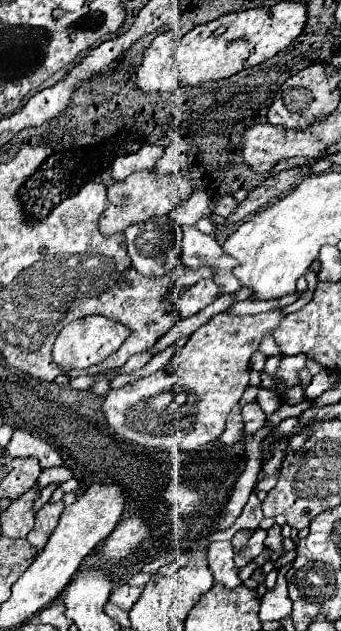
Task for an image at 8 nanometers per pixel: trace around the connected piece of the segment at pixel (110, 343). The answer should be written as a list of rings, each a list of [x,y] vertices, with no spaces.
[[[99,314],[85,316],[81,320],[67,324],[59,332],[57,342],[53,346],[53,360],[65,370],[69,370],[69,368],[89,368],[89,366],[105,360],[109,354],[113,354],[125,342],[127,336],[131,336],[131,328],[123,326],[121,322],[113,322],[113,320],[99,316]]]

